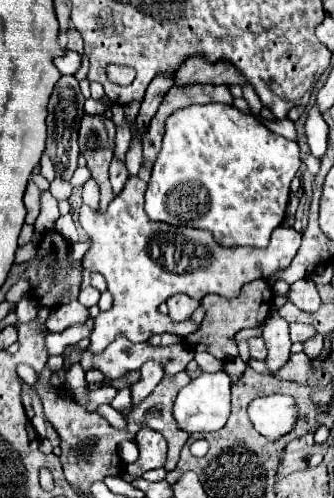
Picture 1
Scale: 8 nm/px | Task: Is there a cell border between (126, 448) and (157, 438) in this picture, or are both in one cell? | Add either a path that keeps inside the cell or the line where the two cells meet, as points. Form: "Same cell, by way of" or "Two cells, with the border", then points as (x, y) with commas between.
Two cells, with the border (125, 465), (135, 463), (135, 461), (139, 459), (139, 447), (137, 447), (137, 443), (134, 441), (134, 439)

